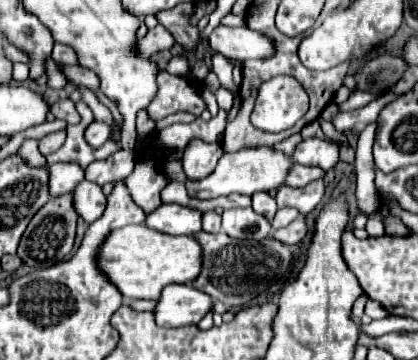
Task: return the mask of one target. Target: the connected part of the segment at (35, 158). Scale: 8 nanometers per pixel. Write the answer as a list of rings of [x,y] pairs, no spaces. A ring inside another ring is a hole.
[[[24,140],[18,154],[30,164],[30,166],[44,166],[46,158],[38,150],[38,140]]]

